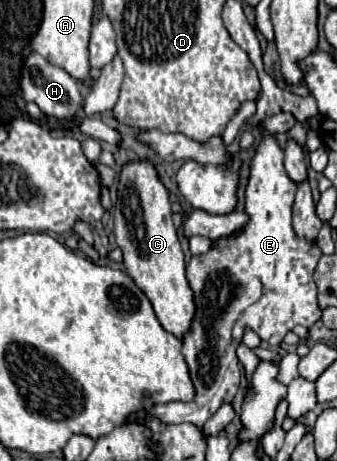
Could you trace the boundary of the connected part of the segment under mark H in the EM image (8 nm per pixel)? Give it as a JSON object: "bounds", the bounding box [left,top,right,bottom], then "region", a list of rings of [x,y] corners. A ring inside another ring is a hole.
{"bounds":[20,53,82,119],"region":[[[38,53],[28,55],[28,59],[24,63],[24,69],[22,69],[20,87],[22,87],[22,95],[24,95],[26,101],[34,101],[42,109],[44,115],[50,115],[50,117],[56,117],[56,119],[74,117],[76,111],[82,105],[82,93],[80,93],[78,81],[72,79],[62,67],[52,65],[50,61],[46,61]]]}

